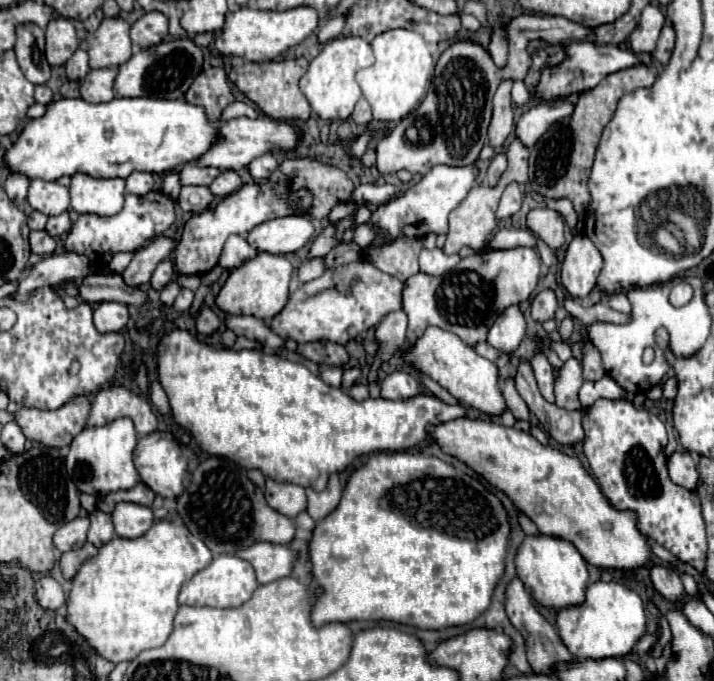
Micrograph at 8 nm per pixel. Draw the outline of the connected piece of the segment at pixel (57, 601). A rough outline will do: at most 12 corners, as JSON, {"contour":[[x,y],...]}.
{"contour":[[51,576],[35,582],[37,602],[47,610],[65,606],[63,588]]}

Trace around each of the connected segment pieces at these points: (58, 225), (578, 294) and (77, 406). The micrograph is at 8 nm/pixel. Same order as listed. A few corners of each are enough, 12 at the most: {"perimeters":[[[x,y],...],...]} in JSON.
{"perimeters":[[[69,212],[47,220],[47,234],[61,236],[71,230]],[[587,236],[565,252],[561,284],[585,298],[603,268]],[[75,396],[61,408],[27,408],[25,436],[67,446],[85,428],[91,402]]]}

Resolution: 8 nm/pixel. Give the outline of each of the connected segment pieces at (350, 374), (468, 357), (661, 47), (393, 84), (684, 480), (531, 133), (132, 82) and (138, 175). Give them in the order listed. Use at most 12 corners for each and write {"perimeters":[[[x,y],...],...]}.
{"perimeters":[[[345,368],[343,390],[351,388],[361,378],[359,368]],[[431,326],[403,358],[465,406],[507,410],[499,368]],[[667,24],[661,30],[653,58],[667,64],[675,48],[675,32]],[[417,32],[375,36],[357,84],[375,120],[421,104],[435,60]],[[687,450],[667,460],[675,484],[695,488],[695,458]],[[567,100],[539,102],[515,128],[533,148],[547,128],[569,116]],[[193,40],[163,42],[119,66],[121,98],[183,98],[201,72]],[[133,172],[127,178],[129,194],[149,194],[153,174]]]}

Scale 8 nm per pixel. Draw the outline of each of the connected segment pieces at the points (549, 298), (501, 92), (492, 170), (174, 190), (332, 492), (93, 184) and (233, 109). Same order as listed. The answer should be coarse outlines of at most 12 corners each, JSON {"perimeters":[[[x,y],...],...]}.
{"perimeters":[[[543,290],[531,302],[531,316],[545,322],[555,316],[555,294]],[[511,82],[493,98],[489,146],[499,150],[513,130]],[[503,152],[491,158],[487,184],[495,186],[507,168]],[[179,170],[163,176],[161,192],[173,200],[179,196]],[[329,474],[325,490],[307,486],[307,512],[323,520],[341,500],[337,474]],[[71,178],[71,208],[113,216],[125,202],[123,178]],[[233,102],[223,110],[223,120],[237,116],[257,118],[253,106]]]}

